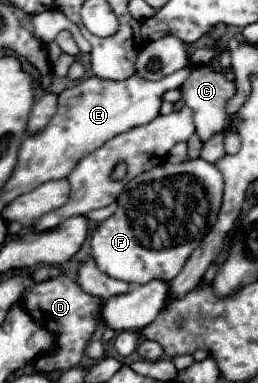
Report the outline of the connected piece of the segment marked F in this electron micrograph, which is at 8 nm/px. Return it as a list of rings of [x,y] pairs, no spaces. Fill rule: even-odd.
[[[204,158],[178,164],[164,162],[132,178],[118,196],[118,210],[98,224],[90,238],[96,266],[110,278],[146,284],[154,278],[176,278],[192,250],[216,224],[224,192],[224,178]]]

